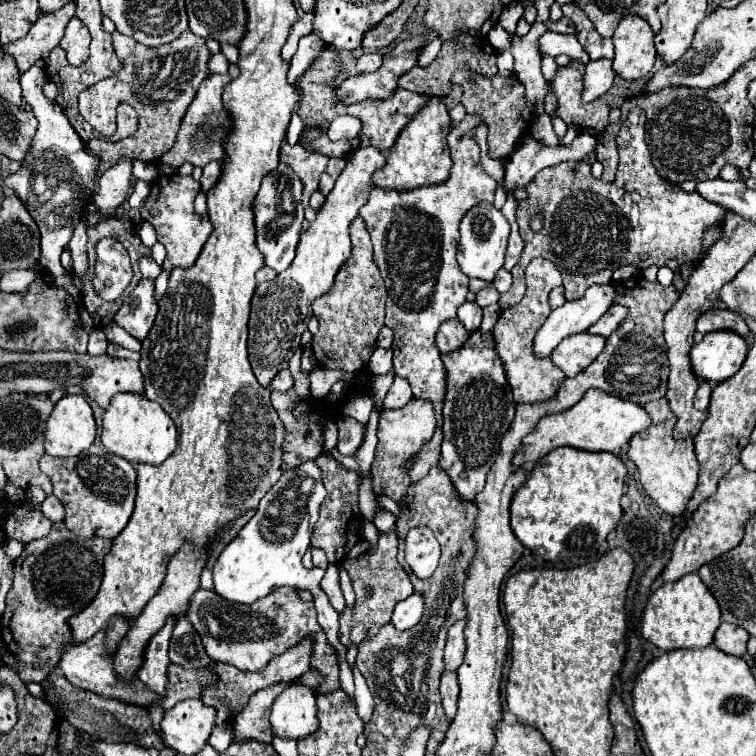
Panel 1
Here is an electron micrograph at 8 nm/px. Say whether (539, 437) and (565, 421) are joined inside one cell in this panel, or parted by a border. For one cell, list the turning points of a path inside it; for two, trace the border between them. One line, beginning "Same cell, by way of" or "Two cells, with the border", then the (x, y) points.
Same cell, by way of (551, 433)

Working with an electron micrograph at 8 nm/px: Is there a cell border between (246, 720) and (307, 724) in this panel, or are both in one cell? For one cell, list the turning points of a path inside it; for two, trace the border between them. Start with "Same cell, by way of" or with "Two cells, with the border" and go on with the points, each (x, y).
Two cells, with the border (274, 736), (270, 726), (273, 701), (283, 693), (290, 683)

